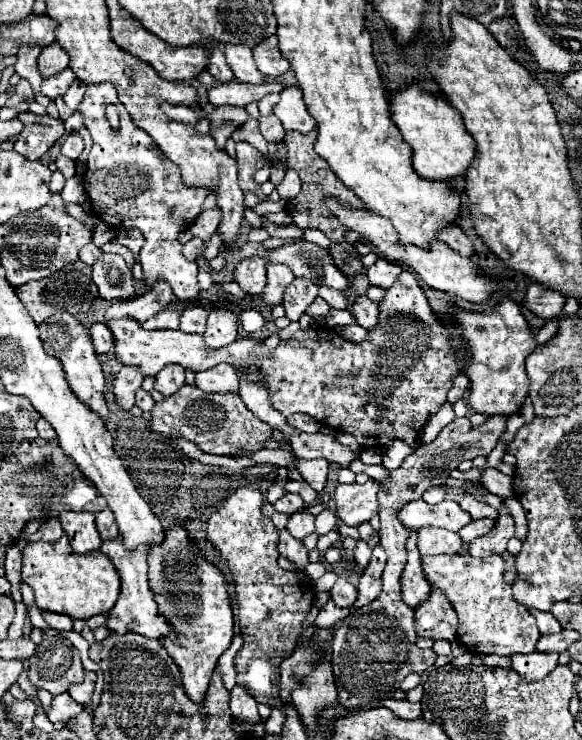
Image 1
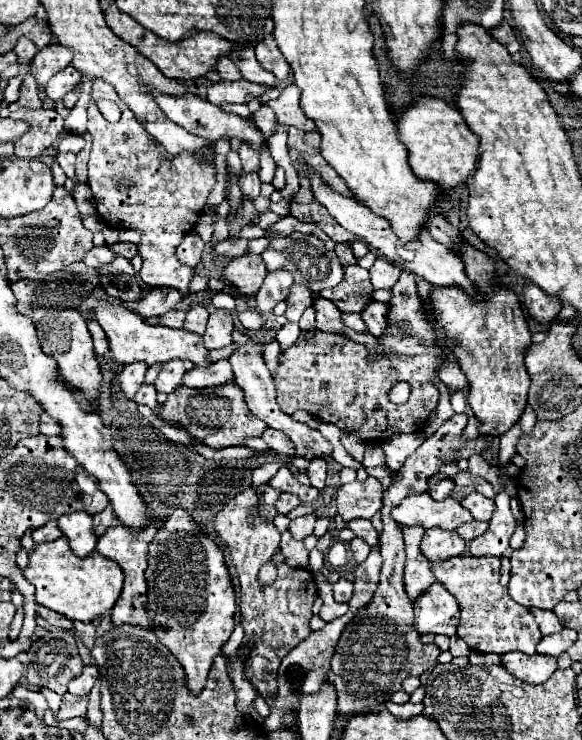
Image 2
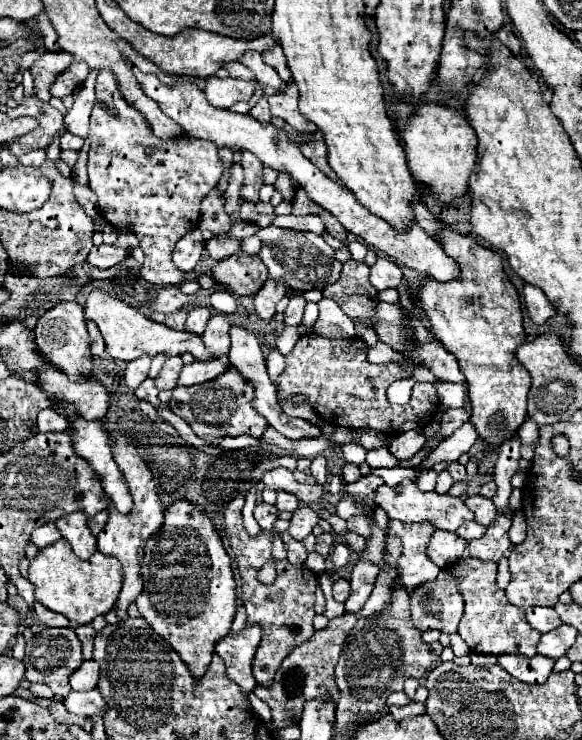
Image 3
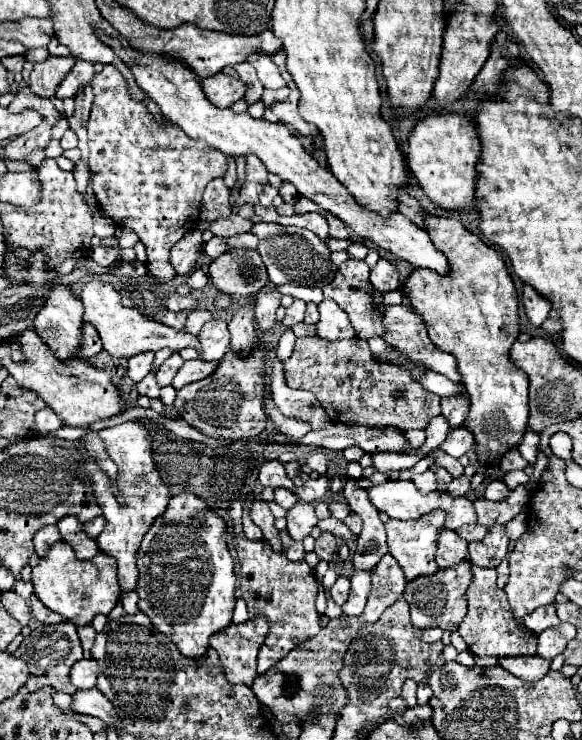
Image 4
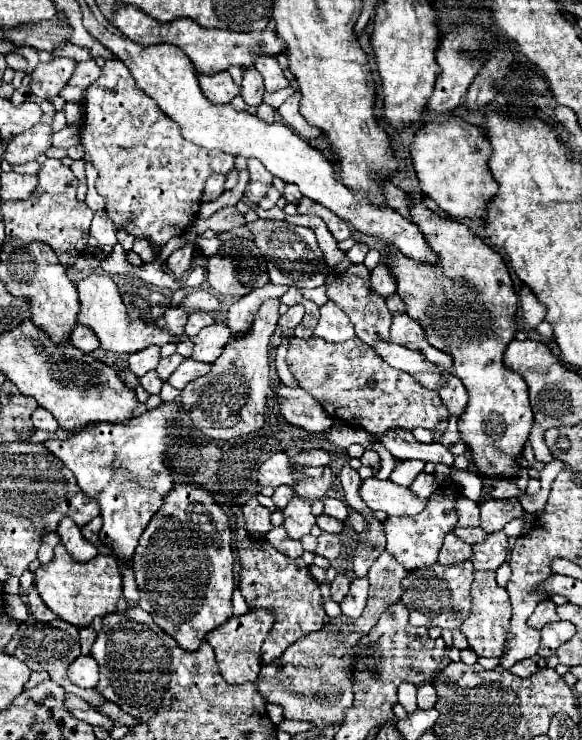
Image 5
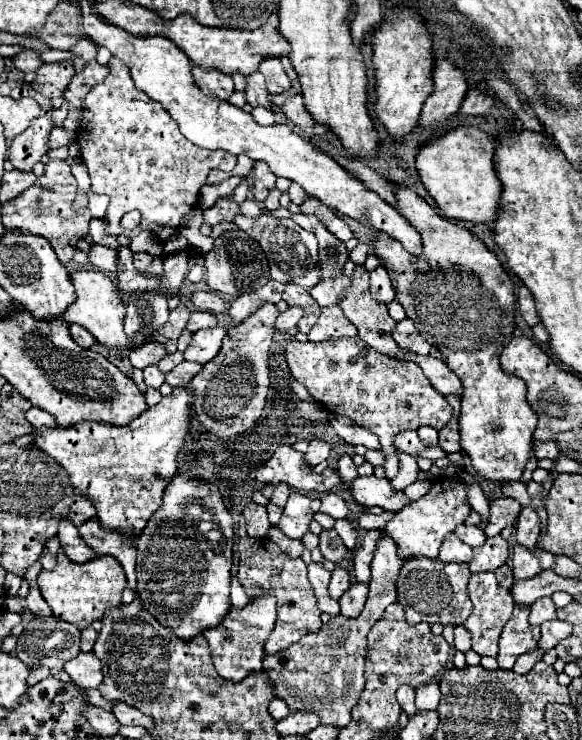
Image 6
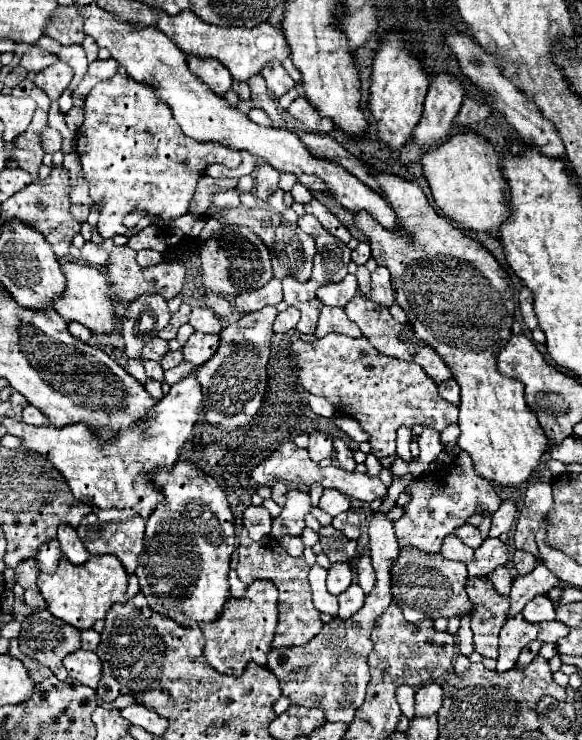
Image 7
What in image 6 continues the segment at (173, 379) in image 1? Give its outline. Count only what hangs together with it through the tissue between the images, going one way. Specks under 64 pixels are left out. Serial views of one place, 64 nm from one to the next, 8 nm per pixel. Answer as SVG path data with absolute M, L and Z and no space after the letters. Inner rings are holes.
M174 352L174 354L164 356L164 358L158 362L158 368L160 368L162 374L168 374L168 372L172 372L182 360L184 360L184 354L182 354L182 352Z

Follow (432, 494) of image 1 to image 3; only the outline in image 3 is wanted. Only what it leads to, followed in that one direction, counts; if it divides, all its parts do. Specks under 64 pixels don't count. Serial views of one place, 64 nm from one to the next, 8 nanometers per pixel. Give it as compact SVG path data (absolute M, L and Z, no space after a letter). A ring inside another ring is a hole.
M444 470L438 473L435 491L439 494L446 494L448 493L453 483L454 483L454 480L450 476L449 472L447 470Z

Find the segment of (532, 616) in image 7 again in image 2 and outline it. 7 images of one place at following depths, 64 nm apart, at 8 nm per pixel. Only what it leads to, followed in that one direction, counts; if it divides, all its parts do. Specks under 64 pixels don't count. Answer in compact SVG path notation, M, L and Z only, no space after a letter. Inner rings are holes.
M530 608L530 612L534 614L536 624L538 624L538 628L540 628L542 634L554 634L554 632L562 630L562 624L560 624L560 620L556 618L554 612L550 612L550 610L538 610L538 608Z

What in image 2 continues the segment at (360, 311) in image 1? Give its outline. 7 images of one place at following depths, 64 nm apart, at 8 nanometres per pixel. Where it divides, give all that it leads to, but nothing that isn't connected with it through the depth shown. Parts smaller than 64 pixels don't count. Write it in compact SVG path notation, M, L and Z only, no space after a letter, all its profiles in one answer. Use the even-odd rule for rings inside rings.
M372 300L372 304L368 304L368 308L364 308L362 320L372 336L376 336L376 338L382 336L382 332L386 328L386 314L388 314L388 304L382 304L382 302Z

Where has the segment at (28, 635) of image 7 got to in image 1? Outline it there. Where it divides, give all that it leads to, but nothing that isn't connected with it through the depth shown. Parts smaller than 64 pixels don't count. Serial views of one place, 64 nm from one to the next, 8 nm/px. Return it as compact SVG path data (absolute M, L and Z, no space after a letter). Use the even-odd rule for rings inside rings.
M64 634L44 636L32 662L32 684L50 694L64 694L84 678L78 650Z

